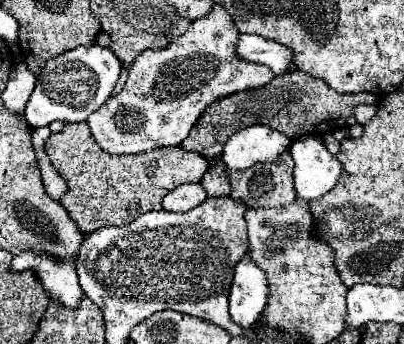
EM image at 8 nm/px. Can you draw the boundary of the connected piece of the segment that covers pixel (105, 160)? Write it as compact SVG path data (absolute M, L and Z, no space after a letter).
M65 123L61 133L53 133L47 139L45 151L53 167L59 171L59 175L67 183L67 193L59 199L59 203L67 209L67 213L71 215L71 219L77 223L77 227L83 233L91 233L107 225L121 227L137 219L141 213L147 213L151 209L161 209L161 199L169 191L173 191L175 187L183 183L199 183L203 173L209 169L209 163L205 157L193 151L181 151L179 147L161 147L161 149L151 149L147 153L139 153L139 155L111 155L97 145L87 123Z

